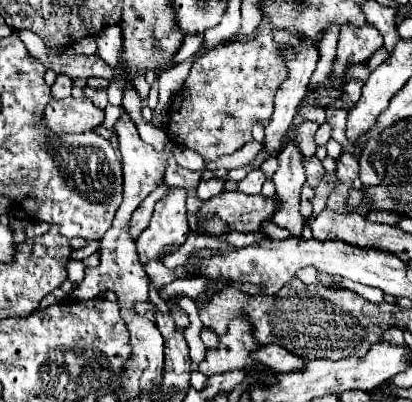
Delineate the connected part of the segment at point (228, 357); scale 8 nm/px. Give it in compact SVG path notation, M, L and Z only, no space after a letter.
M234 319L230 323L228 333L220 337L220 345L216 351L206 351L206 359L200 363L200 373L214 375L214 373L226 373L234 369L246 367L248 371L260 369L258 361L250 357L250 353L258 347L258 341L250 335L250 323L246 319Z

